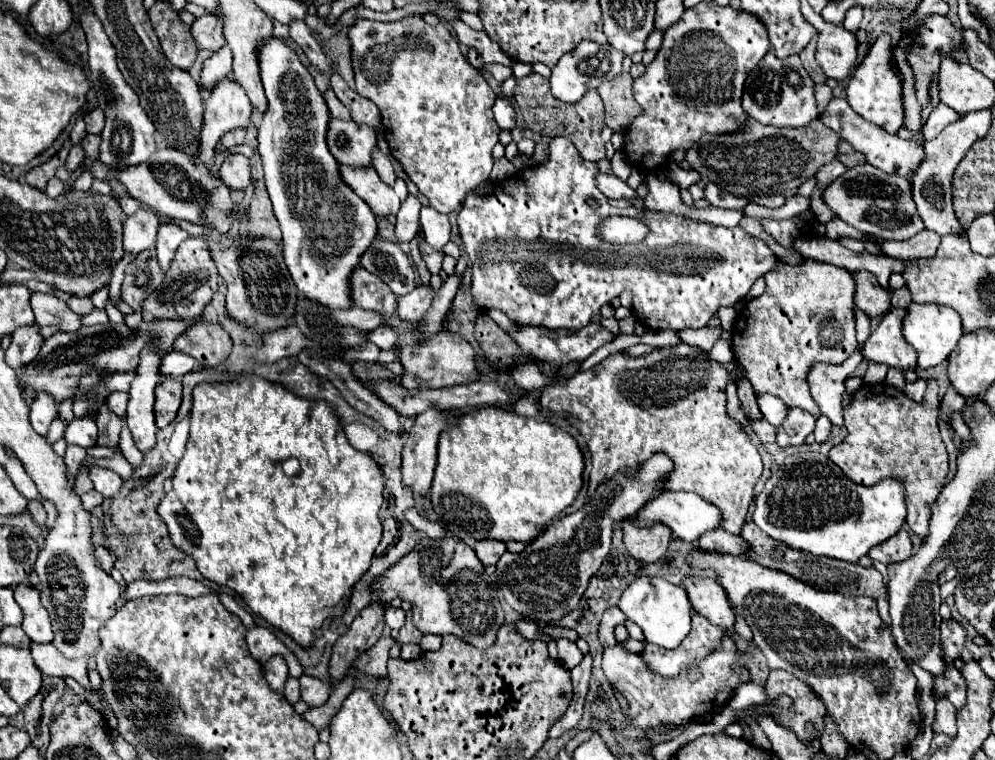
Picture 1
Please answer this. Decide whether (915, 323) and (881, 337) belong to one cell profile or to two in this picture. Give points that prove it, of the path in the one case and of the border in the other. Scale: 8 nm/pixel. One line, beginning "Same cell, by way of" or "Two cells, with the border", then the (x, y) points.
Two cells, with the border (907, 308), (907, 316), (905, 317), (902, 326), (903, 335), (904, 338), (908, 341), (908, 344), (911, 344), (916, 349), (916, 368)

